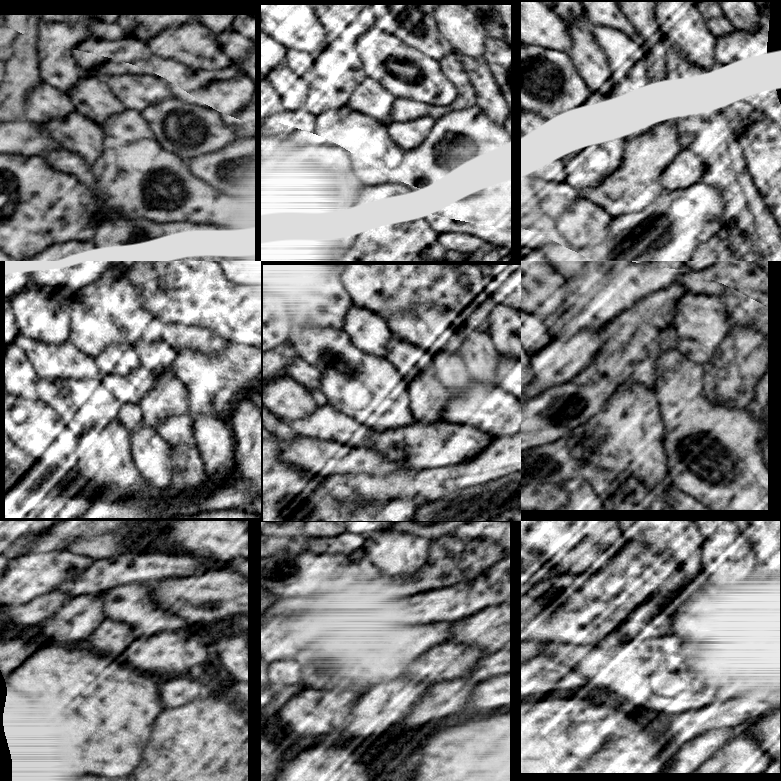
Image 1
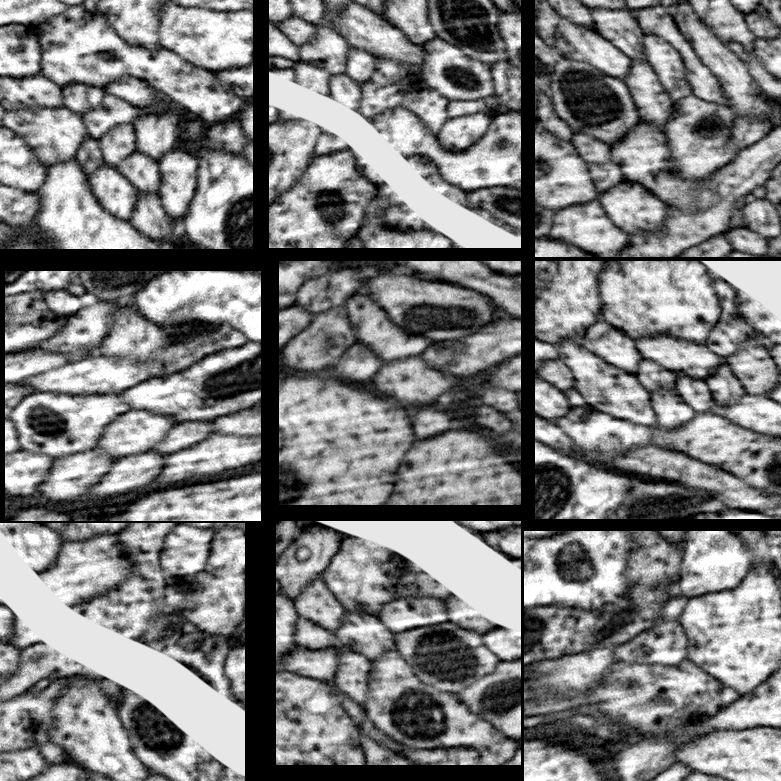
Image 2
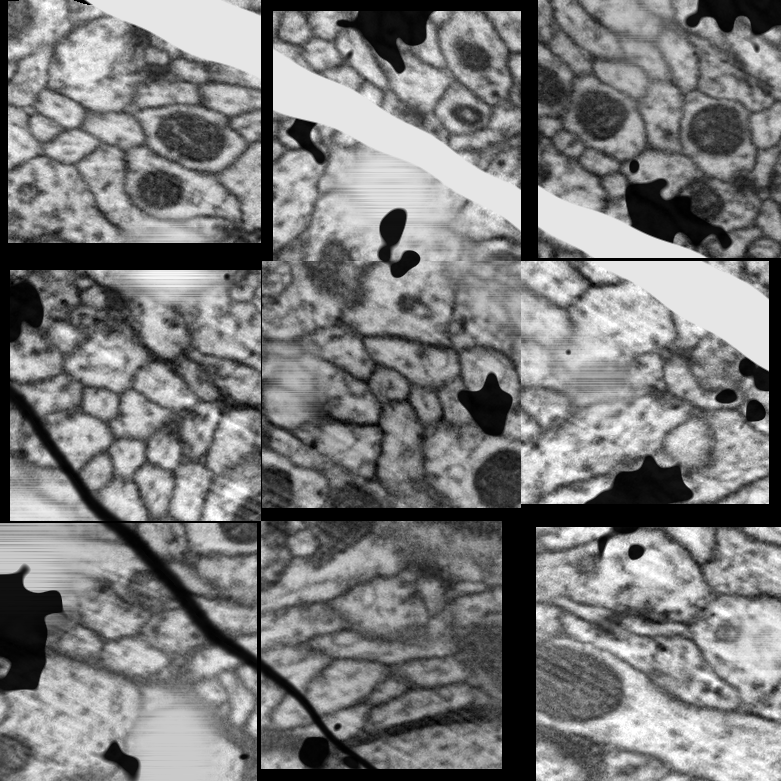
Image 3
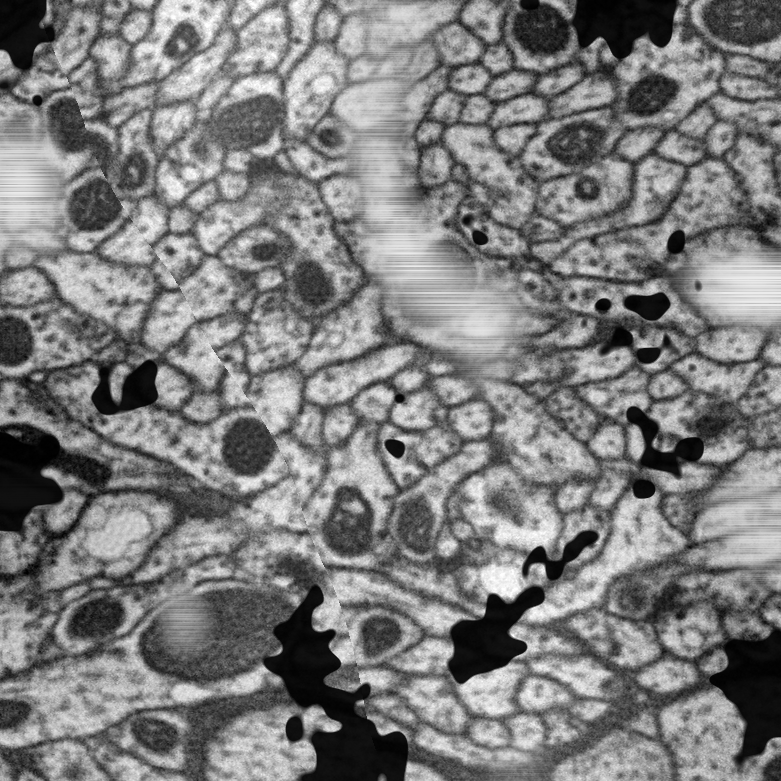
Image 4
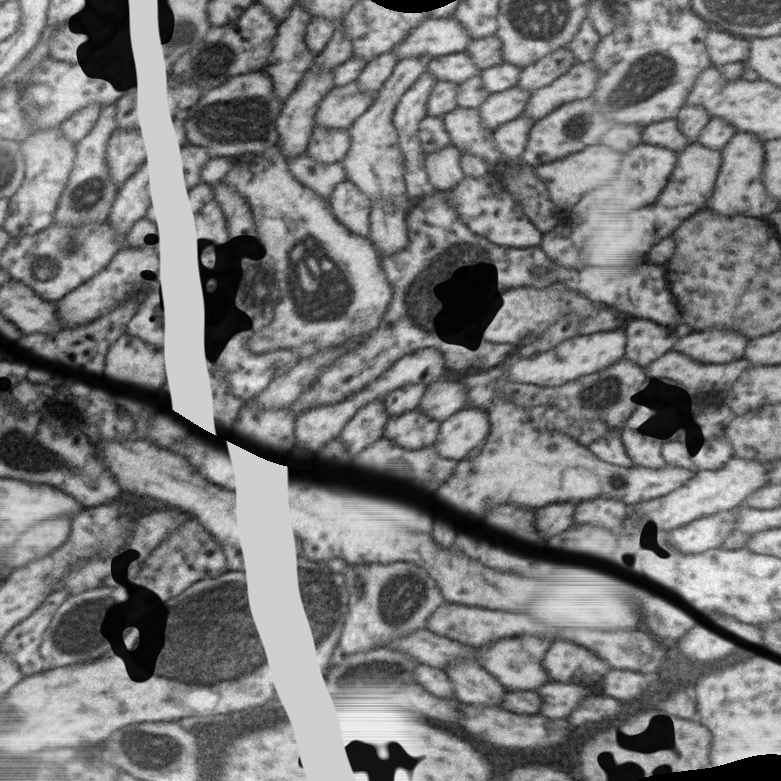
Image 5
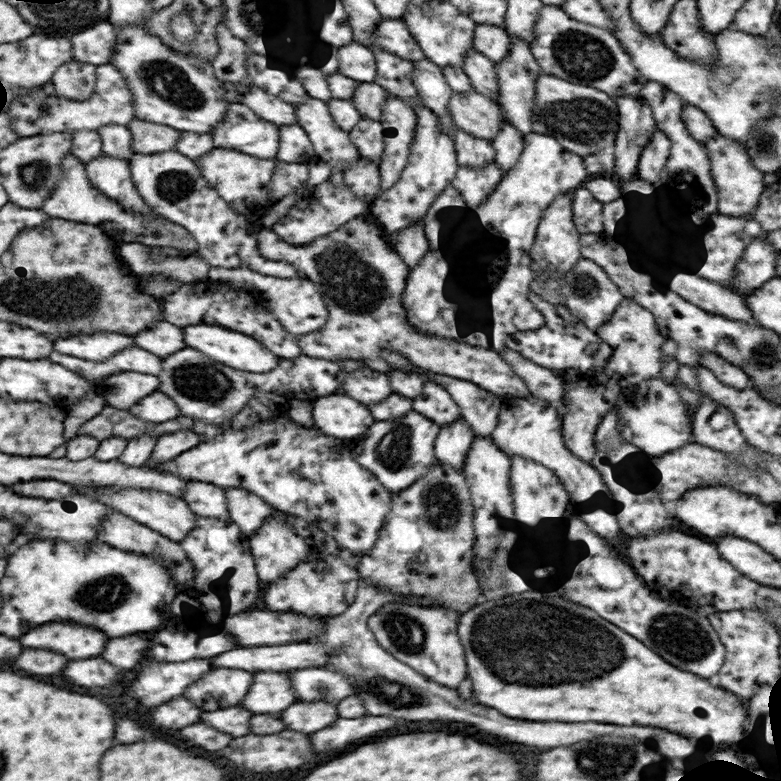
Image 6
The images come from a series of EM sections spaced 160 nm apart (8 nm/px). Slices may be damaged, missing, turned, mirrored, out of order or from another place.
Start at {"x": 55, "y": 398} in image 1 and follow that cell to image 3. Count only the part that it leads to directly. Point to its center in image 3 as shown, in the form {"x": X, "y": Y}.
{"x": 75, "y": 439}

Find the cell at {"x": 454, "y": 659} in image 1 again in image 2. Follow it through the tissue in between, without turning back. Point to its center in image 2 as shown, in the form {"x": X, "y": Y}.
{"x": 134, "y": 432}

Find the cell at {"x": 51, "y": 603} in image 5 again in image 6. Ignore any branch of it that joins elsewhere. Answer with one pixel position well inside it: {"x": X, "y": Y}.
{"x": 753, "y": 645}

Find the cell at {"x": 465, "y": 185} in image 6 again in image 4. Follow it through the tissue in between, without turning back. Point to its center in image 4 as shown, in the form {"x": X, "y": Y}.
{"x": 313, "y": 167}

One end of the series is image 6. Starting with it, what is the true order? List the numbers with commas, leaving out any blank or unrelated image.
6, 5, 4, 3, 2, 1

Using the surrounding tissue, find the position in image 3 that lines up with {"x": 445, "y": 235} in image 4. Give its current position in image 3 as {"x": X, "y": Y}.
{"x": 339, "y": 253}

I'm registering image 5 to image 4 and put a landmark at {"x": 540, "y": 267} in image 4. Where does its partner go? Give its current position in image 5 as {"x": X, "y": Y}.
{"x": 554, "y": 257}

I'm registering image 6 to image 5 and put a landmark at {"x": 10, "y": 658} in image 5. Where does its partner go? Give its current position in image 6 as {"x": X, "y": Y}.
{"x": 753, "y": 664}

